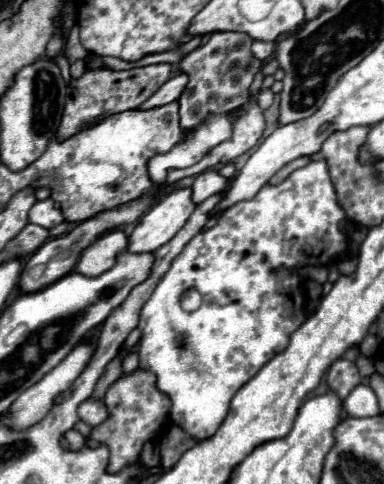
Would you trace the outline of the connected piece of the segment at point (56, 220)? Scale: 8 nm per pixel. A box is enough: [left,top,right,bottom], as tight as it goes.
[28,198,64,228]

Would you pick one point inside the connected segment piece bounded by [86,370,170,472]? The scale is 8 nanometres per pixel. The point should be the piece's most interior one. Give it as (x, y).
(137, 411)

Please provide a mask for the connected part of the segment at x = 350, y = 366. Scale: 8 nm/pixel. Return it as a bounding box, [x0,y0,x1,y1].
[326,358,362,400]

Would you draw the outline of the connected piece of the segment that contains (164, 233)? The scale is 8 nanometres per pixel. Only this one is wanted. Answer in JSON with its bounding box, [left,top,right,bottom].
[128,188,194,252]

